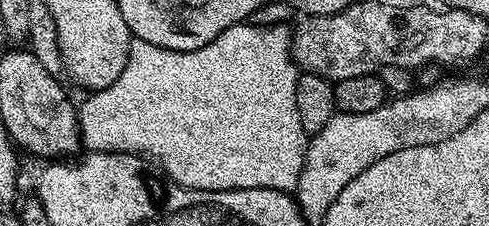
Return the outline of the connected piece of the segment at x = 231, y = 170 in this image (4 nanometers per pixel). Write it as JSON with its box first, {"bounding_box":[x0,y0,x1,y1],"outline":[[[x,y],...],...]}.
{"bounding_box":[79,24,307,192],"outline":[[[238,24],[227,28],[227,32],[223,32],[215,40],[211,40],[211,44],[203,44],[203,48],[195,48],[194,50],[168,50],[167,48],[159,48],[155,44],[147,44],[133,40],[130,44],[130,55],[127,56],[126,67],[123,68],[122,75],[109,87],[102,90],[94,90],[88,95],[90,97],[85,103],[80,103],[79,117],[81,119],[81,141],[84,149],[89,152],[100,152],[102,154],[139,154],[148,156],[156,165],[172,181],[178,186],[186,186],[189,190],[246,190],[247,188],[271,188],[272,190],[283,190],[286,192],[296,191],[299,184],[299,172],[303,172],[303,156],[305,155],[305,147],[307,145],[307,135],[303,124],[299,124],[299,104],[295,104],[295,88],[299,77],[299,67],[293,61],[293,36],[290,27],[285,26],[249,26],[253,24]]]}

